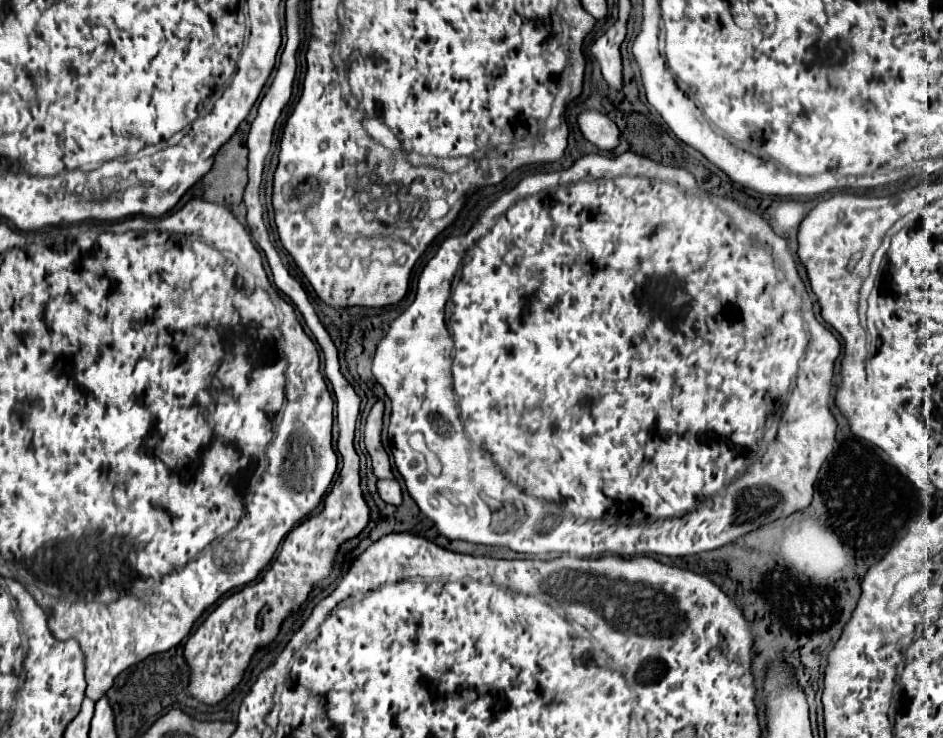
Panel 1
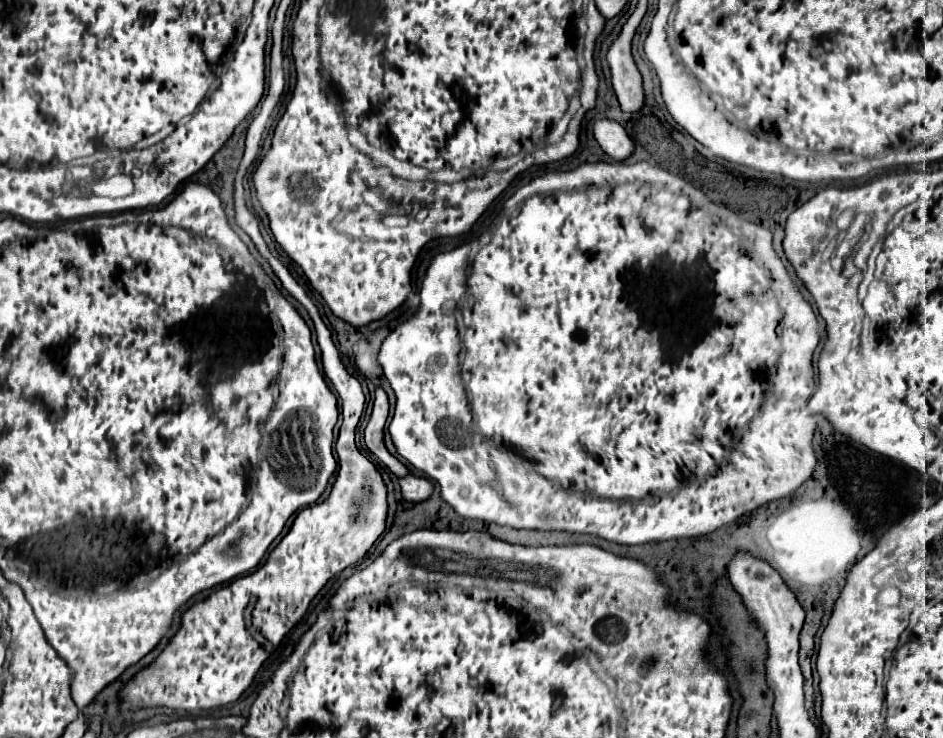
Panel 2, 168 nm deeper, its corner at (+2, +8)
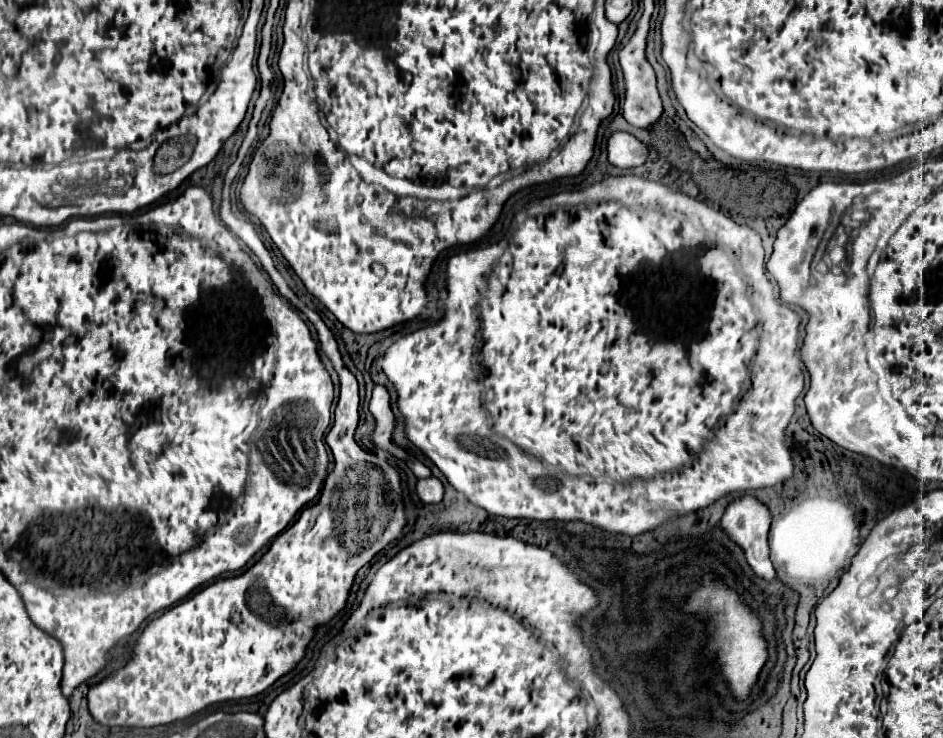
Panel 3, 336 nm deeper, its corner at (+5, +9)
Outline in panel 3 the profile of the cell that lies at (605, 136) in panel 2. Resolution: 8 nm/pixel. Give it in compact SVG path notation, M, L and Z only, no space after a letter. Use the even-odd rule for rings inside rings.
M614 132L608 140L608 160L618 168L642 166L648 158L648 146L628 132Z

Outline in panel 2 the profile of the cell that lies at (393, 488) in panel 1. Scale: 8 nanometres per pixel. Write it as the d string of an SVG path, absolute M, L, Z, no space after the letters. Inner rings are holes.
M407 475L407 477L401 477L399 479L399 487L401 487L401 495L405 501L425 501L431 491L433 491L433 485L423 479L423 477L413 477L413 475Z

